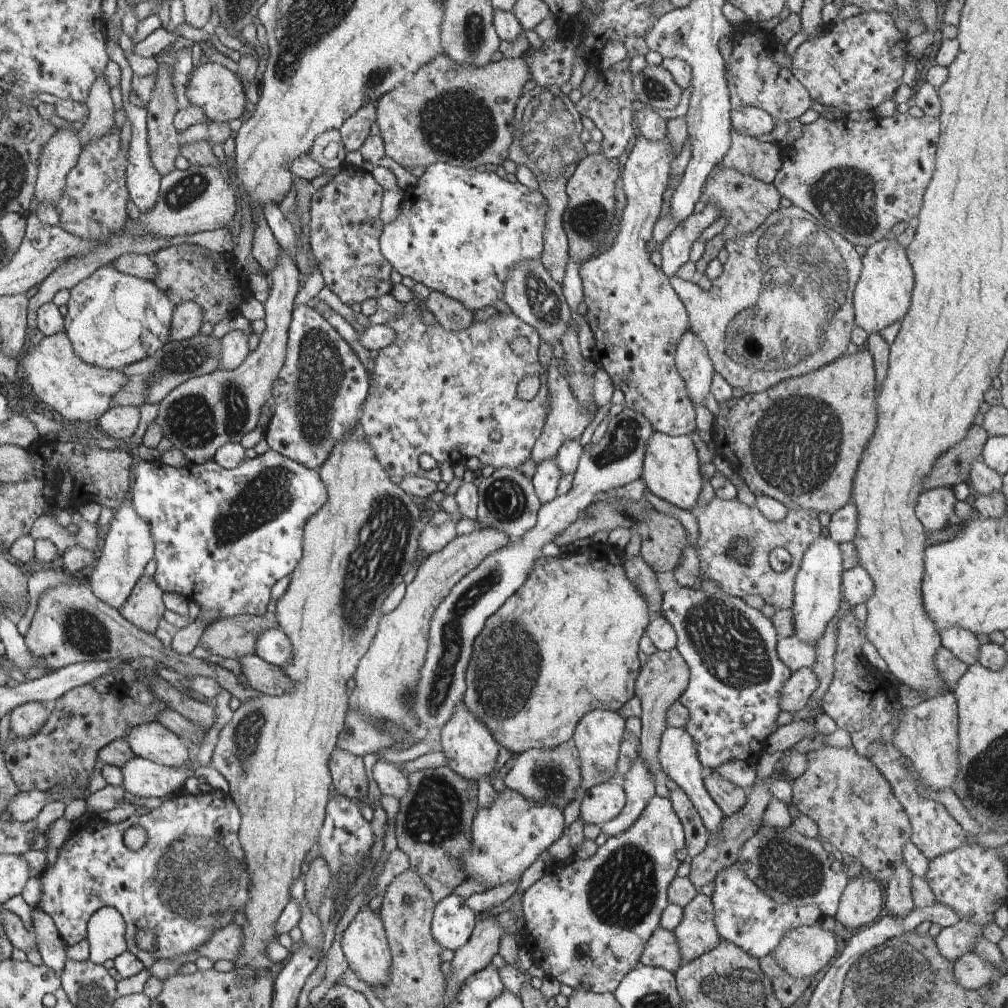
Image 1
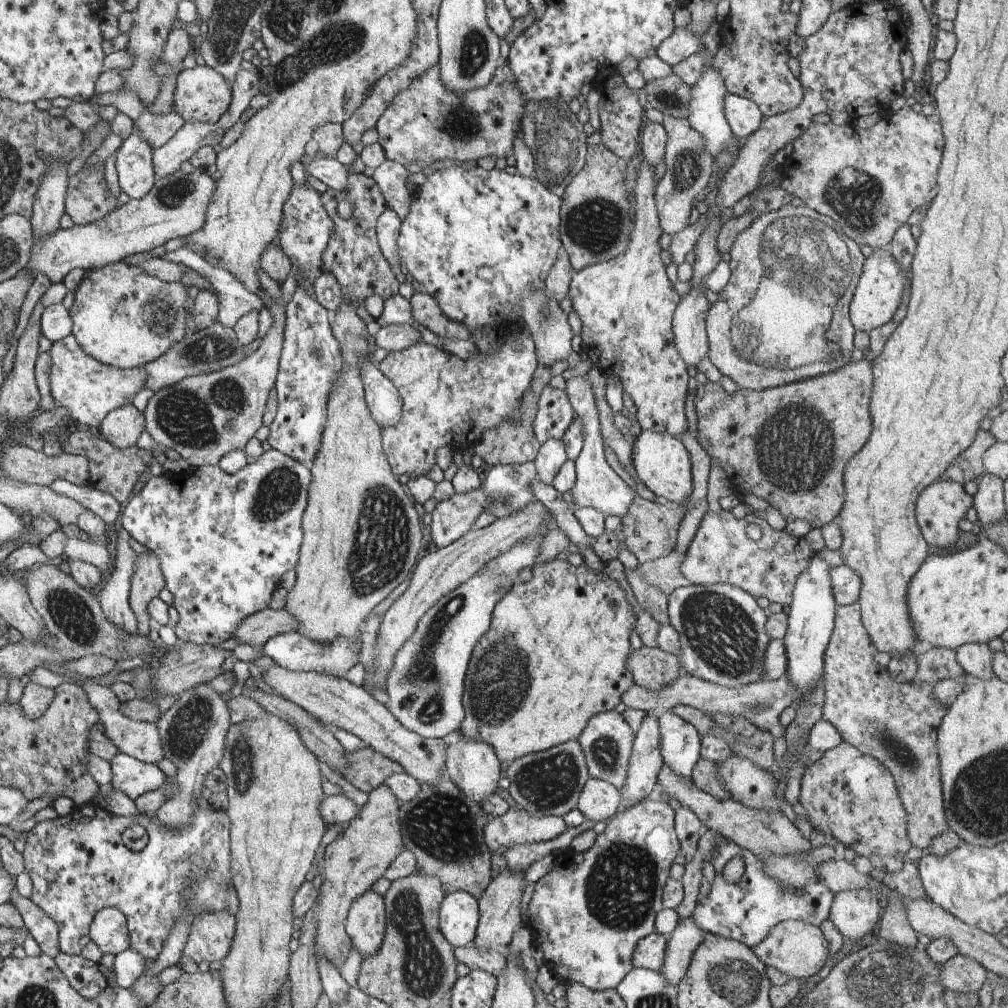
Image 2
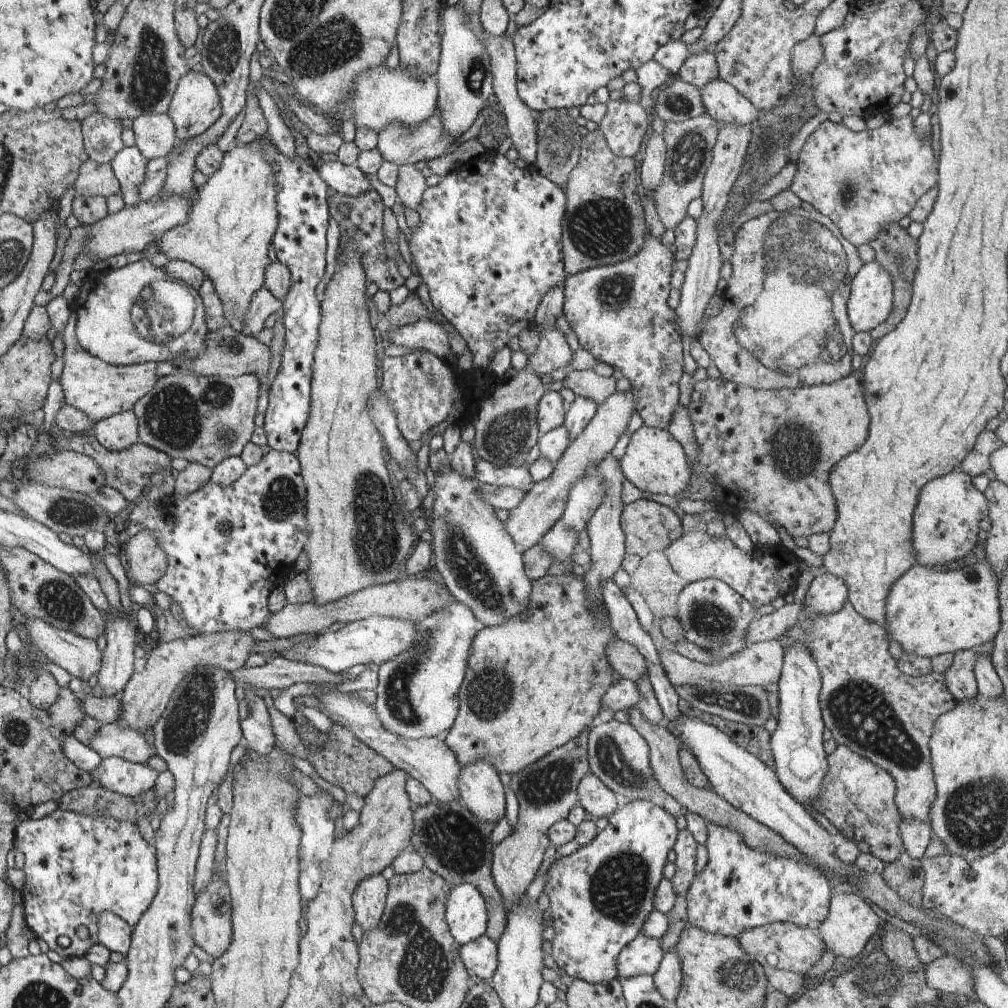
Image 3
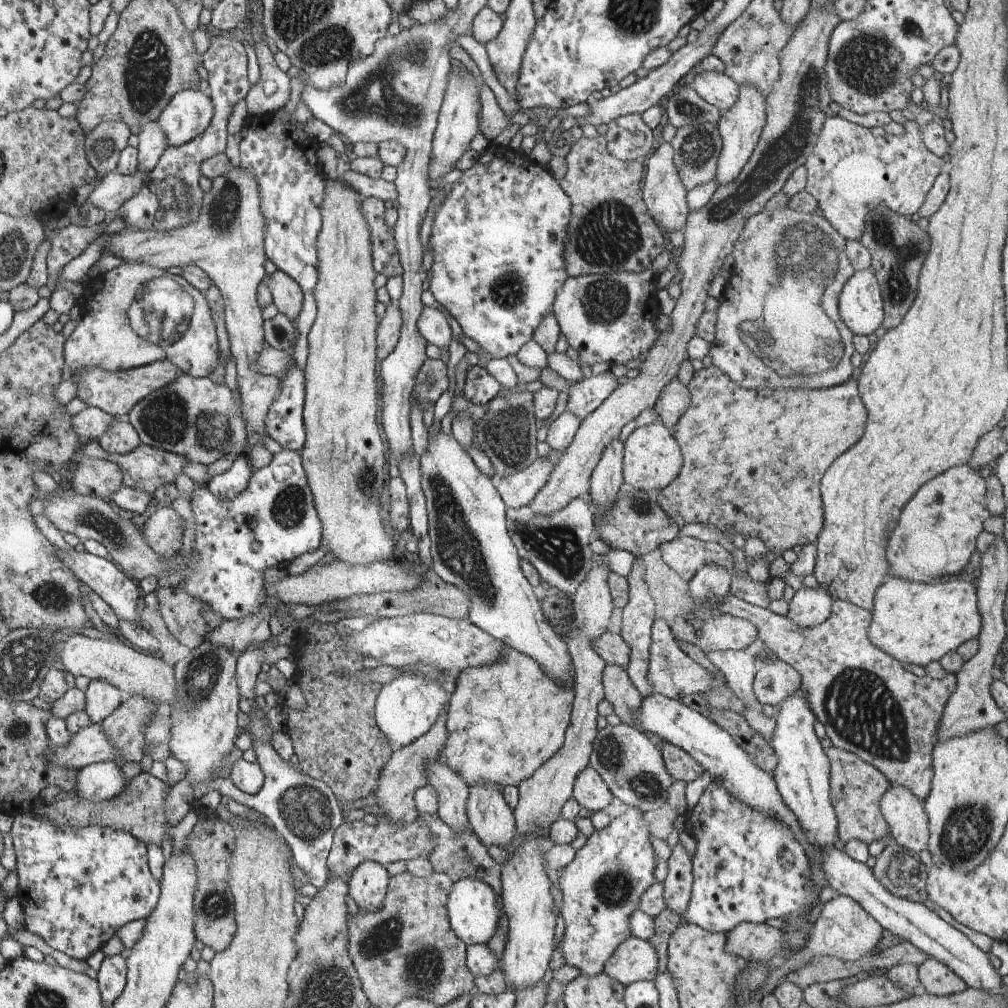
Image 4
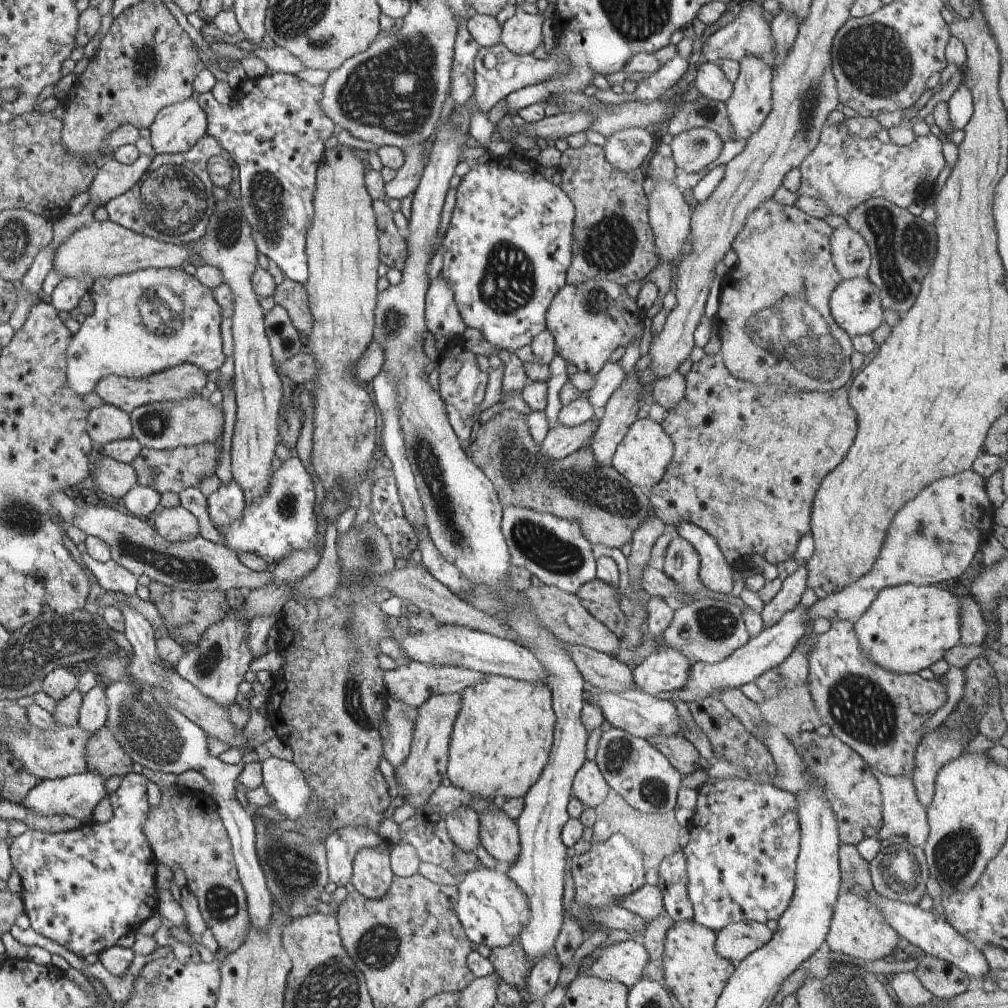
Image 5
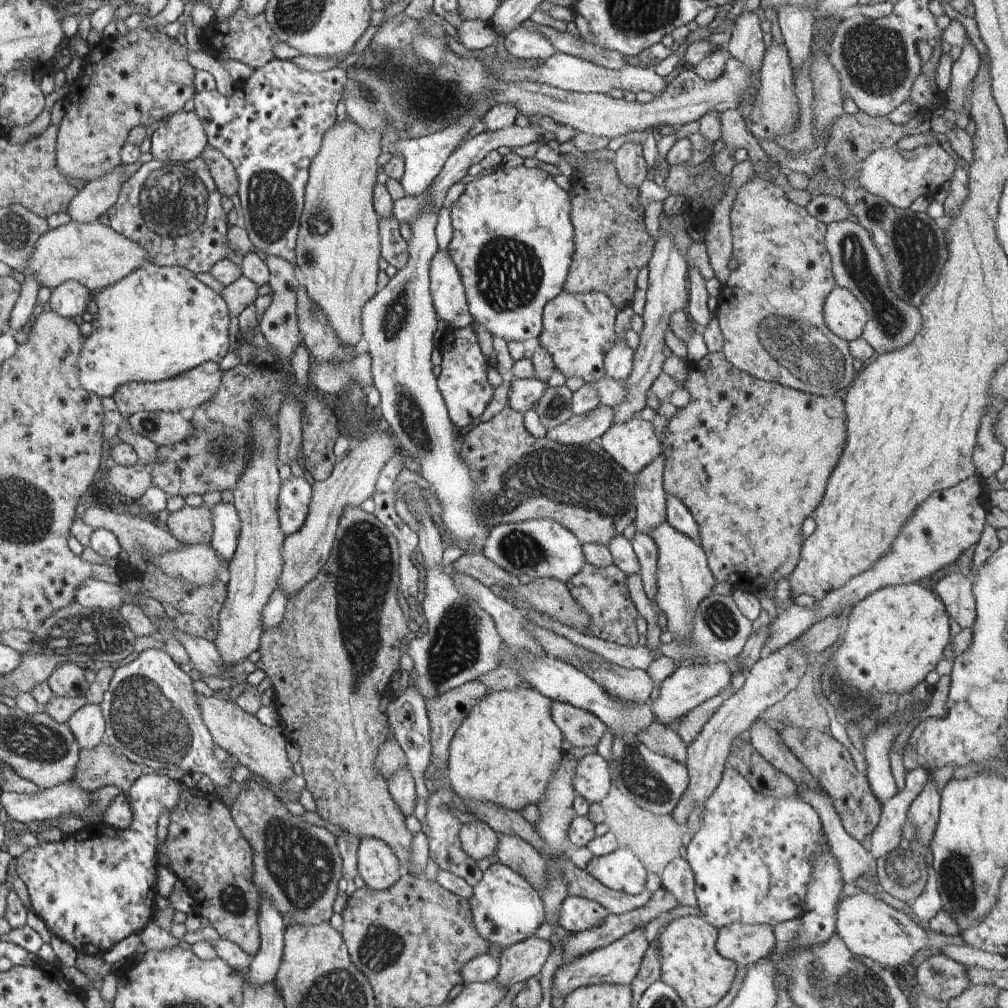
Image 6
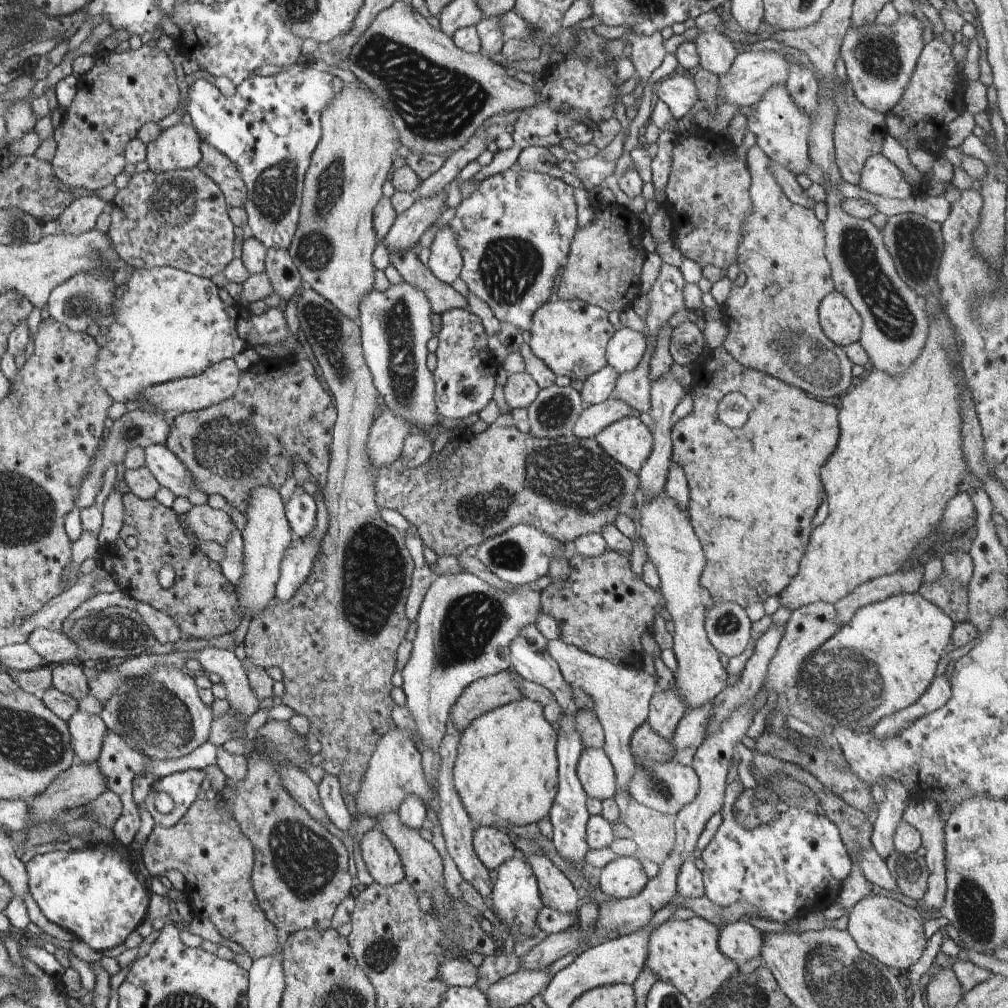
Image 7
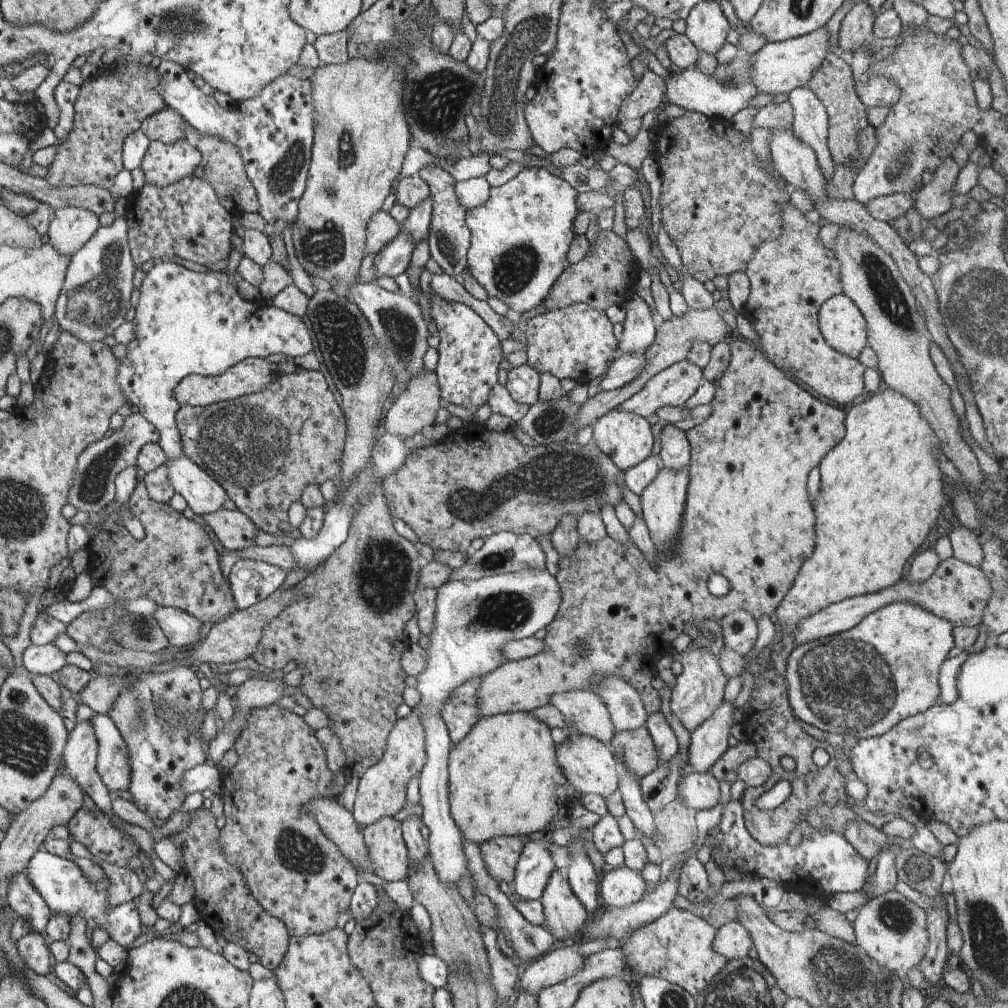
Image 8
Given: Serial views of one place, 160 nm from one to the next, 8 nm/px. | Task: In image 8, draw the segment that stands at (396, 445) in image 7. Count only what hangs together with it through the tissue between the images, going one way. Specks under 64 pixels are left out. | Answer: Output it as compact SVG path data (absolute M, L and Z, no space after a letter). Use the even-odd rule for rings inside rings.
M421 370L389 404L383 418L383 437L411 438L425 426L433 425L440 406L439 399L434 371Z

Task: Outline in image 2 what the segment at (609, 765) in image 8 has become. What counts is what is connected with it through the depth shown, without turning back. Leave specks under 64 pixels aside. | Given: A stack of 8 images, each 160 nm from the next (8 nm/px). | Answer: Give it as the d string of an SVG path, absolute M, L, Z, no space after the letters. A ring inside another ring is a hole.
M591 779L583 785L576 808L593 822L611 818L617 812L620 794L612 784L601 779Z

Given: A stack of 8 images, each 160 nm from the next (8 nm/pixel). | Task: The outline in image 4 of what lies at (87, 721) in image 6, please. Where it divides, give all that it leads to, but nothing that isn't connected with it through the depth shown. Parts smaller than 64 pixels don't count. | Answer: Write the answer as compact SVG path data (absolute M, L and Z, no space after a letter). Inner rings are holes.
M93 679L84 692L84 711L91 723L99 724L114 712L124 699L118 687Z

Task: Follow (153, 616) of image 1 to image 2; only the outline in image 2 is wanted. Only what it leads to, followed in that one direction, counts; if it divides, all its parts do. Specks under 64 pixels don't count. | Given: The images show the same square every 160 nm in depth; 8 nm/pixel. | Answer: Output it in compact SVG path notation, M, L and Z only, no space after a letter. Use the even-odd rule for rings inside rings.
M152 551L137 553L134 564L134 572L130 576L129 603L138 621L137 634L146 636L150 630L148 623L150 615L147 612L146 606L152 598L157 597L159 592L161 592L165 579L163 578L159 558Z

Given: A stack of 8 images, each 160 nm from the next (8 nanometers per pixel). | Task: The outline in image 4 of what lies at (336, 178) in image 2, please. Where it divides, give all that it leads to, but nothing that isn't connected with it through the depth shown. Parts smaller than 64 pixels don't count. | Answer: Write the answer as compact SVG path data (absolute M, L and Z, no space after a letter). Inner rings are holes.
M344 171L339 180L343 181L346 185L353 187L364 198L379 198L383 202L389 200L396 200L396 186L394 182L387 182L381 178L370 179L365 175L356 173L355 171Z

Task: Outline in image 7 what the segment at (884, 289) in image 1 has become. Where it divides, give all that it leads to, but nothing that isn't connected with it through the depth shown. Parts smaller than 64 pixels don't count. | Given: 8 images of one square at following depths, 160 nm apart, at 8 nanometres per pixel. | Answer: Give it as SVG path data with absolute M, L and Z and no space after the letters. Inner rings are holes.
M836 291L827 294L817 312L819 327L832 344L842 347L858 341L860 317L845 296Z

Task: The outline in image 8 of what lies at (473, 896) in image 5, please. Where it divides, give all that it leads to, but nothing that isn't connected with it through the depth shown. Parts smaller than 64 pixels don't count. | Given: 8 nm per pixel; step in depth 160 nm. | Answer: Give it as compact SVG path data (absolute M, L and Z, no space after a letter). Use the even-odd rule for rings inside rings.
M540 834L525 839L525 843L515 868L513 880L509 882L510 895L516 900L539 900L543 888L549 880L549 874L555 866L549 856L549 843L547 834Z

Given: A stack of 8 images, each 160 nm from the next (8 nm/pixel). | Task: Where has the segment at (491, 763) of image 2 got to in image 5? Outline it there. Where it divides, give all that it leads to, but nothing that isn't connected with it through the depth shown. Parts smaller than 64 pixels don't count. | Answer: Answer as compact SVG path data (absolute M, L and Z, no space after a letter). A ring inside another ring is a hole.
M493 808L479 815L479 840L489 856L497 862L511 864L519 854L518 828L501 808Z

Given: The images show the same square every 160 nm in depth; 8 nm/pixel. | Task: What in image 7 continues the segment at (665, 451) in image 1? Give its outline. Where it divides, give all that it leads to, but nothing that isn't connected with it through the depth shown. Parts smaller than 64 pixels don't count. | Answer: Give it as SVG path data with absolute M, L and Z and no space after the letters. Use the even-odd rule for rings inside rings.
M635 416L611 422L593 438L603 452L633 473L638 473L652 450L651 431Z

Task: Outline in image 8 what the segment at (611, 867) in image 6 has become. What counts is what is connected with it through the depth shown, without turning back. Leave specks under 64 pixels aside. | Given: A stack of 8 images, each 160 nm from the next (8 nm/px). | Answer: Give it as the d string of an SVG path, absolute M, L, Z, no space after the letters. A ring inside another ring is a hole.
M627 866L607 867L598 882L598 895L602 905L623 908L637 902L646 886L639 870L631 870Z

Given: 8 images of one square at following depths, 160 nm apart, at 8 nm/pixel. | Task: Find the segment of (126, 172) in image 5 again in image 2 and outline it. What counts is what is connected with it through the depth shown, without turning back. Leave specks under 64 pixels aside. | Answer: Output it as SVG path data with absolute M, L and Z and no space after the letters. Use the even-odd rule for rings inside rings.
M143 108L140 115L133 121L136 135L151 148L156 149L165 144L170 136L183 124L180 116L173 113L151 114Z

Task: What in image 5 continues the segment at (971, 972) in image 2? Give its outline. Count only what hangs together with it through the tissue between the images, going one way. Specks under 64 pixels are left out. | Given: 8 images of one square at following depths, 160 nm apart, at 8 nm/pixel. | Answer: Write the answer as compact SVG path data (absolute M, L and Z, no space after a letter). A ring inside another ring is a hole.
M931 955L919 957L912 973L937 1000L950 999L967 990L968 974Z

